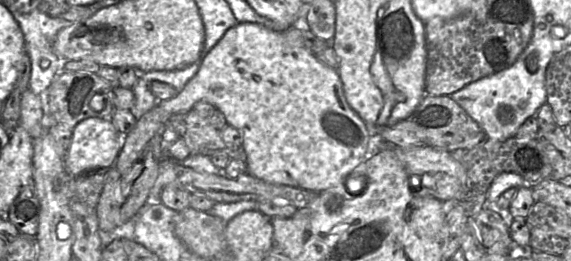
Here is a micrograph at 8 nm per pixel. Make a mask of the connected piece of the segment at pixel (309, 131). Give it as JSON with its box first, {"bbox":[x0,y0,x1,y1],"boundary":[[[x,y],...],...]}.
{"bbox":[160,23,371,192],"boundary":[[[237,23],[230,28],[223,38],[202,58],[199,70],[195,76],[185,85],[174,98],[160,101],[167,111],[162,113],[171,116],[192,110],[195,103],[206,100],[220,110],[227,123],[241,131],[243,135],[242,147],[246,153],[247,173],[269,183],[290,185],[300,187],[308,191],[321,192],[346,179],[347,176],[363,161],[366,160],[371,127],[367,125],[360,116],[350,107],[344,96],[341,79],[336,70],[331,69],[319,62],[315,55],[307,50],[290,45],[283,32],[276,32],[256,23]]]}

